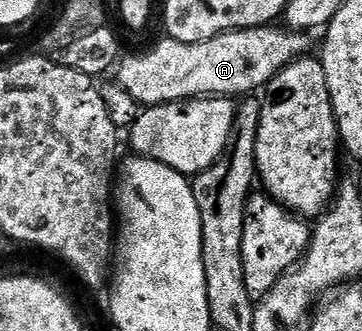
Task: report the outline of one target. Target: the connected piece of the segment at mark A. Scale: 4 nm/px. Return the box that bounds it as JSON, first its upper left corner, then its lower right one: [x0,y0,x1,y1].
[115,26,309,106]

